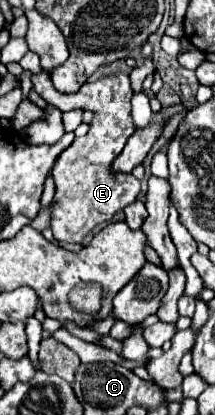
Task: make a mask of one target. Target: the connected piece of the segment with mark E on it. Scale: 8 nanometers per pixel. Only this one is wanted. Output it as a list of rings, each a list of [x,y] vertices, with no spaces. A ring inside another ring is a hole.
[[[40,71],[32,75],[32,87],[46,103],[62,111],[88,109],[94,113],[90,131],[84,137],[74,139],[74,143],[56,159],[52,167],[56,195],[52,203],[50,227],[54,231],[54,239],[80,243],[96,225],[110,221],[118,211],[134,203],[140,193],[140,181],[132,173],[112,173],[114,159],[122,153],[128,137],[136,129],[130,109],[130,99],[134,93],[130,87],[130,77],[128,73],[112,73],[94,83],[84,83],[80,91],[66,95],[52,87],[46,71]]]

